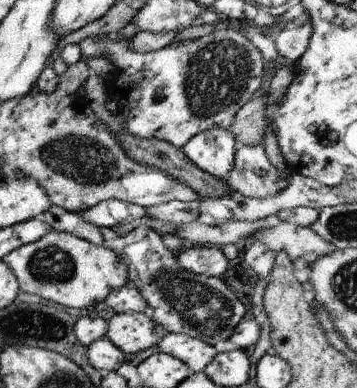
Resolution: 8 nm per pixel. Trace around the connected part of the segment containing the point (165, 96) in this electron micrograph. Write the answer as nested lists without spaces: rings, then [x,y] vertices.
[[[236,25],[227,29],[216,29],[209,35],[188,42],[174,43],[157,51],[138,53],[130,51],[130,40],[124,39],[113,43],[108,36],[102,38],[86,38],[78,45],[84,58],[105,57],[104,52],[110,53],[108,59],[114,65],[114,73],[106,79],[106,93],[110,99],[118,102],[118,111],[123,117],[125,128],[138,139],[155,137],[182,149],[196,134],[208,131],[210,128],[229,127],[234,123],[238,113],[254,97],[264,77],[264,57],[248,41]]]

